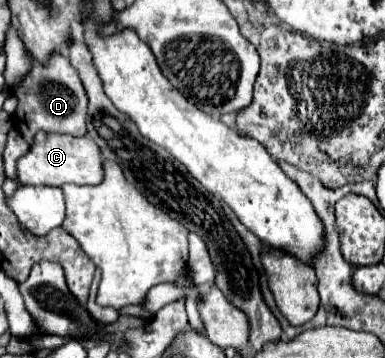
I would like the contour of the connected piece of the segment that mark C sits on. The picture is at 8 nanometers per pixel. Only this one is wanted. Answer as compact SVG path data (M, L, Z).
M39 132L35 136L35 146L17 162L17 176L21 184L31 186L63 186L67 182L71 184L101 184L105 178L105 172L101 172L101 150L93 140L73 138L67 134L47 134Z

